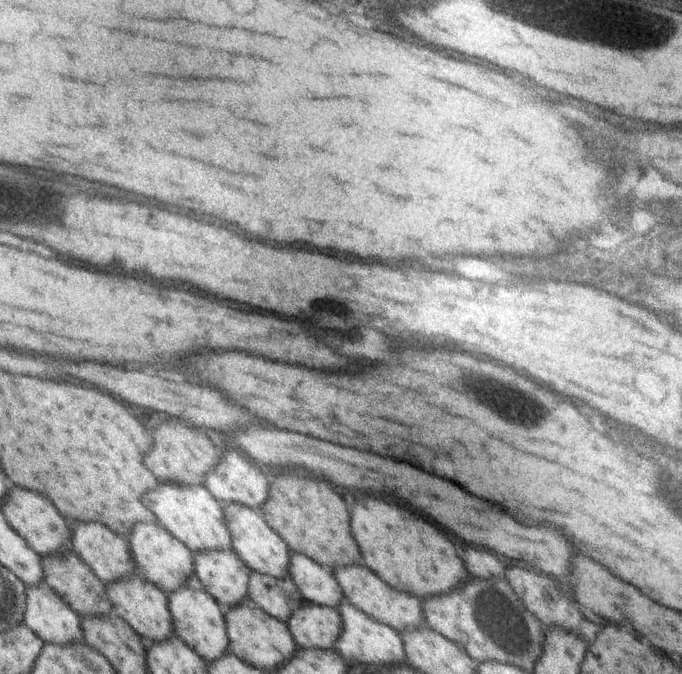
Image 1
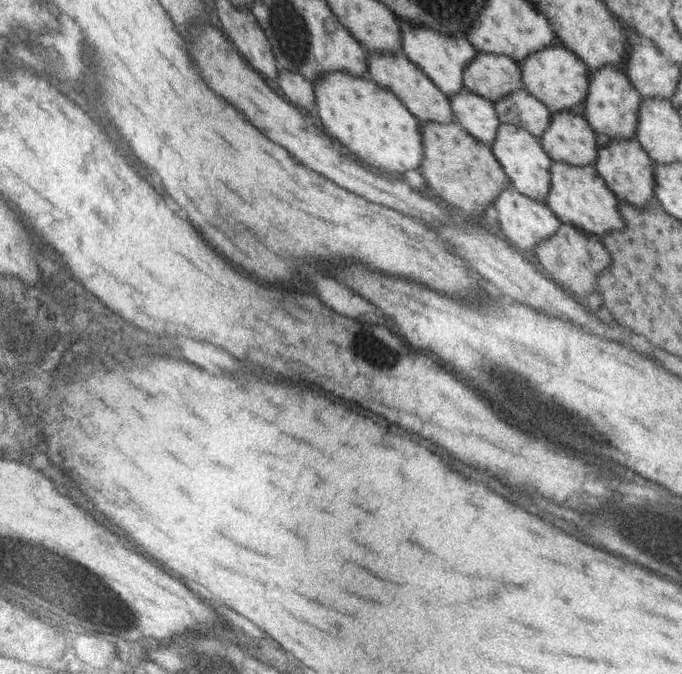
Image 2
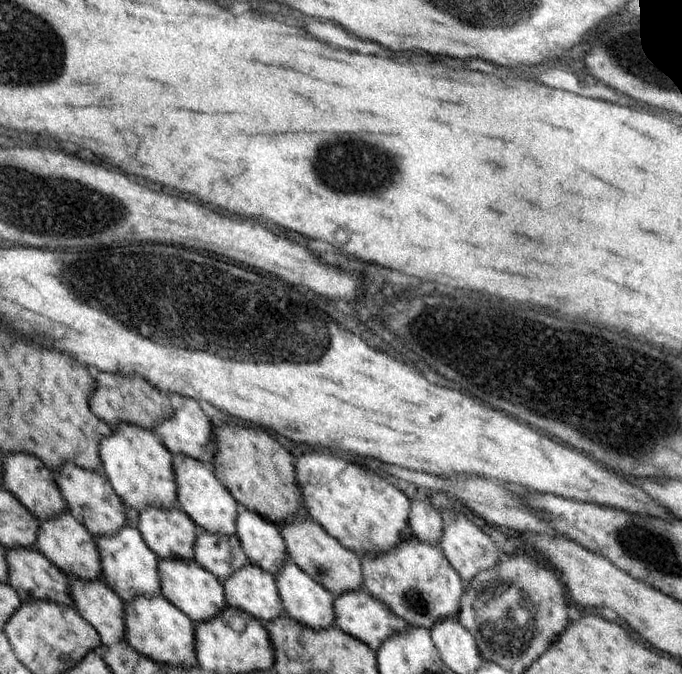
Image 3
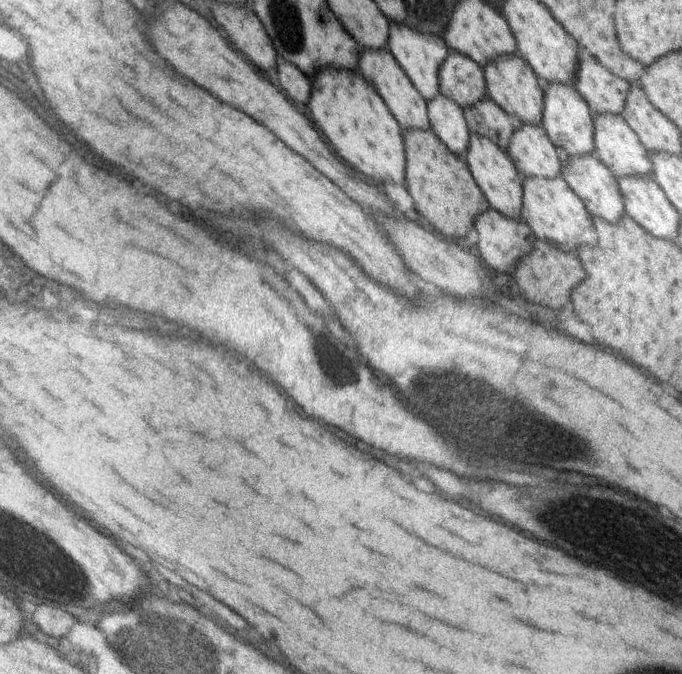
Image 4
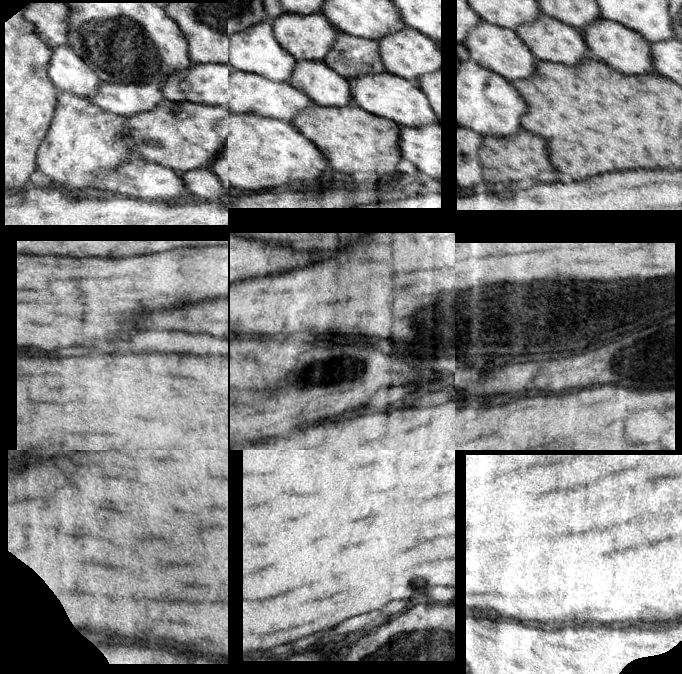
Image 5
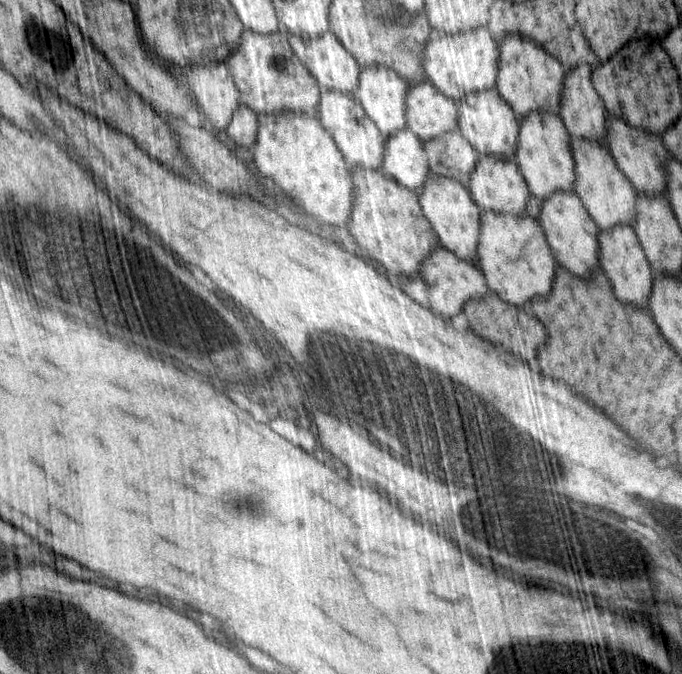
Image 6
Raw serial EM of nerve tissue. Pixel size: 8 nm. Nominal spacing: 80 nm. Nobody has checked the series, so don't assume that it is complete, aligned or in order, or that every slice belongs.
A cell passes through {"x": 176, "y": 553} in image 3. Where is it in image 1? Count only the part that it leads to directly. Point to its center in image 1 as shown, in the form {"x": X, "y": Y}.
{"x": 221, "y": 574}

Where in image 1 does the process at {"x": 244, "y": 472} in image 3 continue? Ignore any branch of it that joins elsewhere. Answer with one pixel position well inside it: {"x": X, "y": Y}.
{"x": 309, "y": 516}

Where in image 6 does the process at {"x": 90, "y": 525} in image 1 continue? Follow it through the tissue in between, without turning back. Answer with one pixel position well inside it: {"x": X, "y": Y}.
{"x": 624, "y": 259}

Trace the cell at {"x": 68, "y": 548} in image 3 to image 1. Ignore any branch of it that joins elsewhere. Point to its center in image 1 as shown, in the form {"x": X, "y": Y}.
{"x": 143, "y": 607}

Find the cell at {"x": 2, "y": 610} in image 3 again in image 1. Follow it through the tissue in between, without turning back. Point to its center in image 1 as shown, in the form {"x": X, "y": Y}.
{"x": 10, "y": 653}

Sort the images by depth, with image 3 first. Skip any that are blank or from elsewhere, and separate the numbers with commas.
3, 6, 5, 4, 2, 1

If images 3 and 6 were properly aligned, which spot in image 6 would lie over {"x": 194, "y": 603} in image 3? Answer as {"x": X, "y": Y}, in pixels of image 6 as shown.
{"x": 493, "y": 117}

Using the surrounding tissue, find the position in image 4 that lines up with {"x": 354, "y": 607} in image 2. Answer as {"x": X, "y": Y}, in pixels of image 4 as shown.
{"x": 326, "y": 593}

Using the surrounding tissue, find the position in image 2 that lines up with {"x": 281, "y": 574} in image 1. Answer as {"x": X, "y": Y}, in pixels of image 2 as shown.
{"x": 507, "y": 121}

